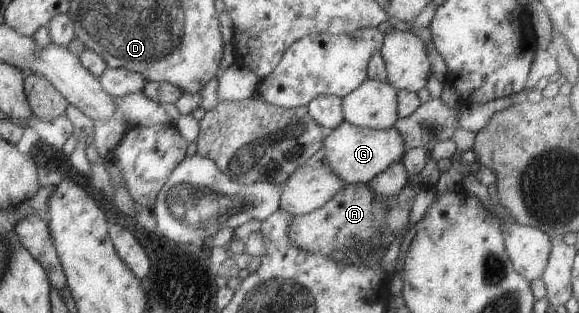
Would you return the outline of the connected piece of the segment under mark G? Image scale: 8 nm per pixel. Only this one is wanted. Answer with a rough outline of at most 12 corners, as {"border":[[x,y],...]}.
{"border":[[343,121],[322,144],[344,184],[367,184],[407,150],[393,128]]}

